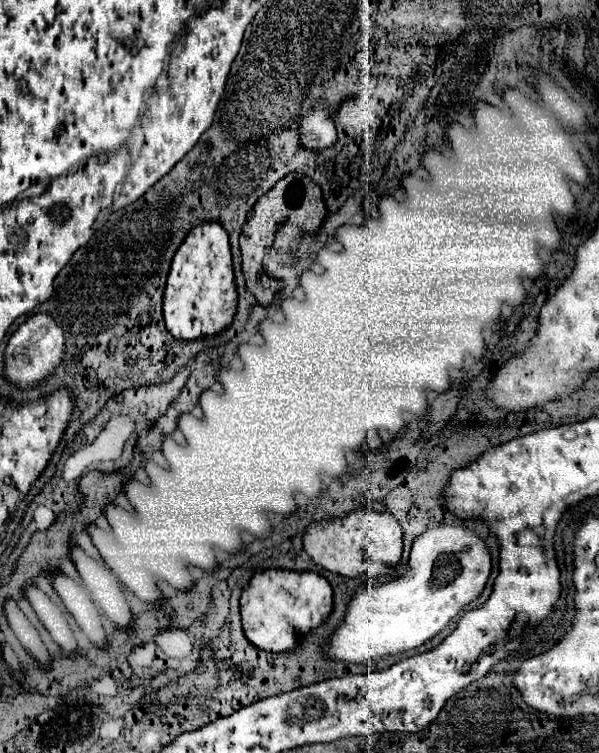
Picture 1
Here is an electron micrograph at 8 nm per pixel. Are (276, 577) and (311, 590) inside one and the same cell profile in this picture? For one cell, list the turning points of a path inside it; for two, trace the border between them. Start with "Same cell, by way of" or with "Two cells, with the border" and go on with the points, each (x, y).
Same cell, by way of (301, 591)

